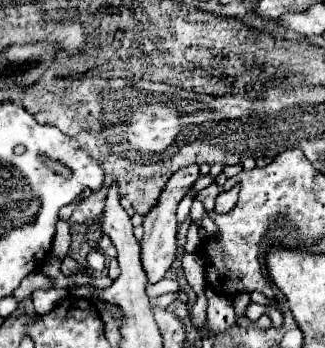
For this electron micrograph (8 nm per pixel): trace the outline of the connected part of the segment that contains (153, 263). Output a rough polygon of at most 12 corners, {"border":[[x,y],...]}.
{"border":[[198,165],[174,173],[144,217],[142,265],[158,283],[176,257],[176,209]]}

